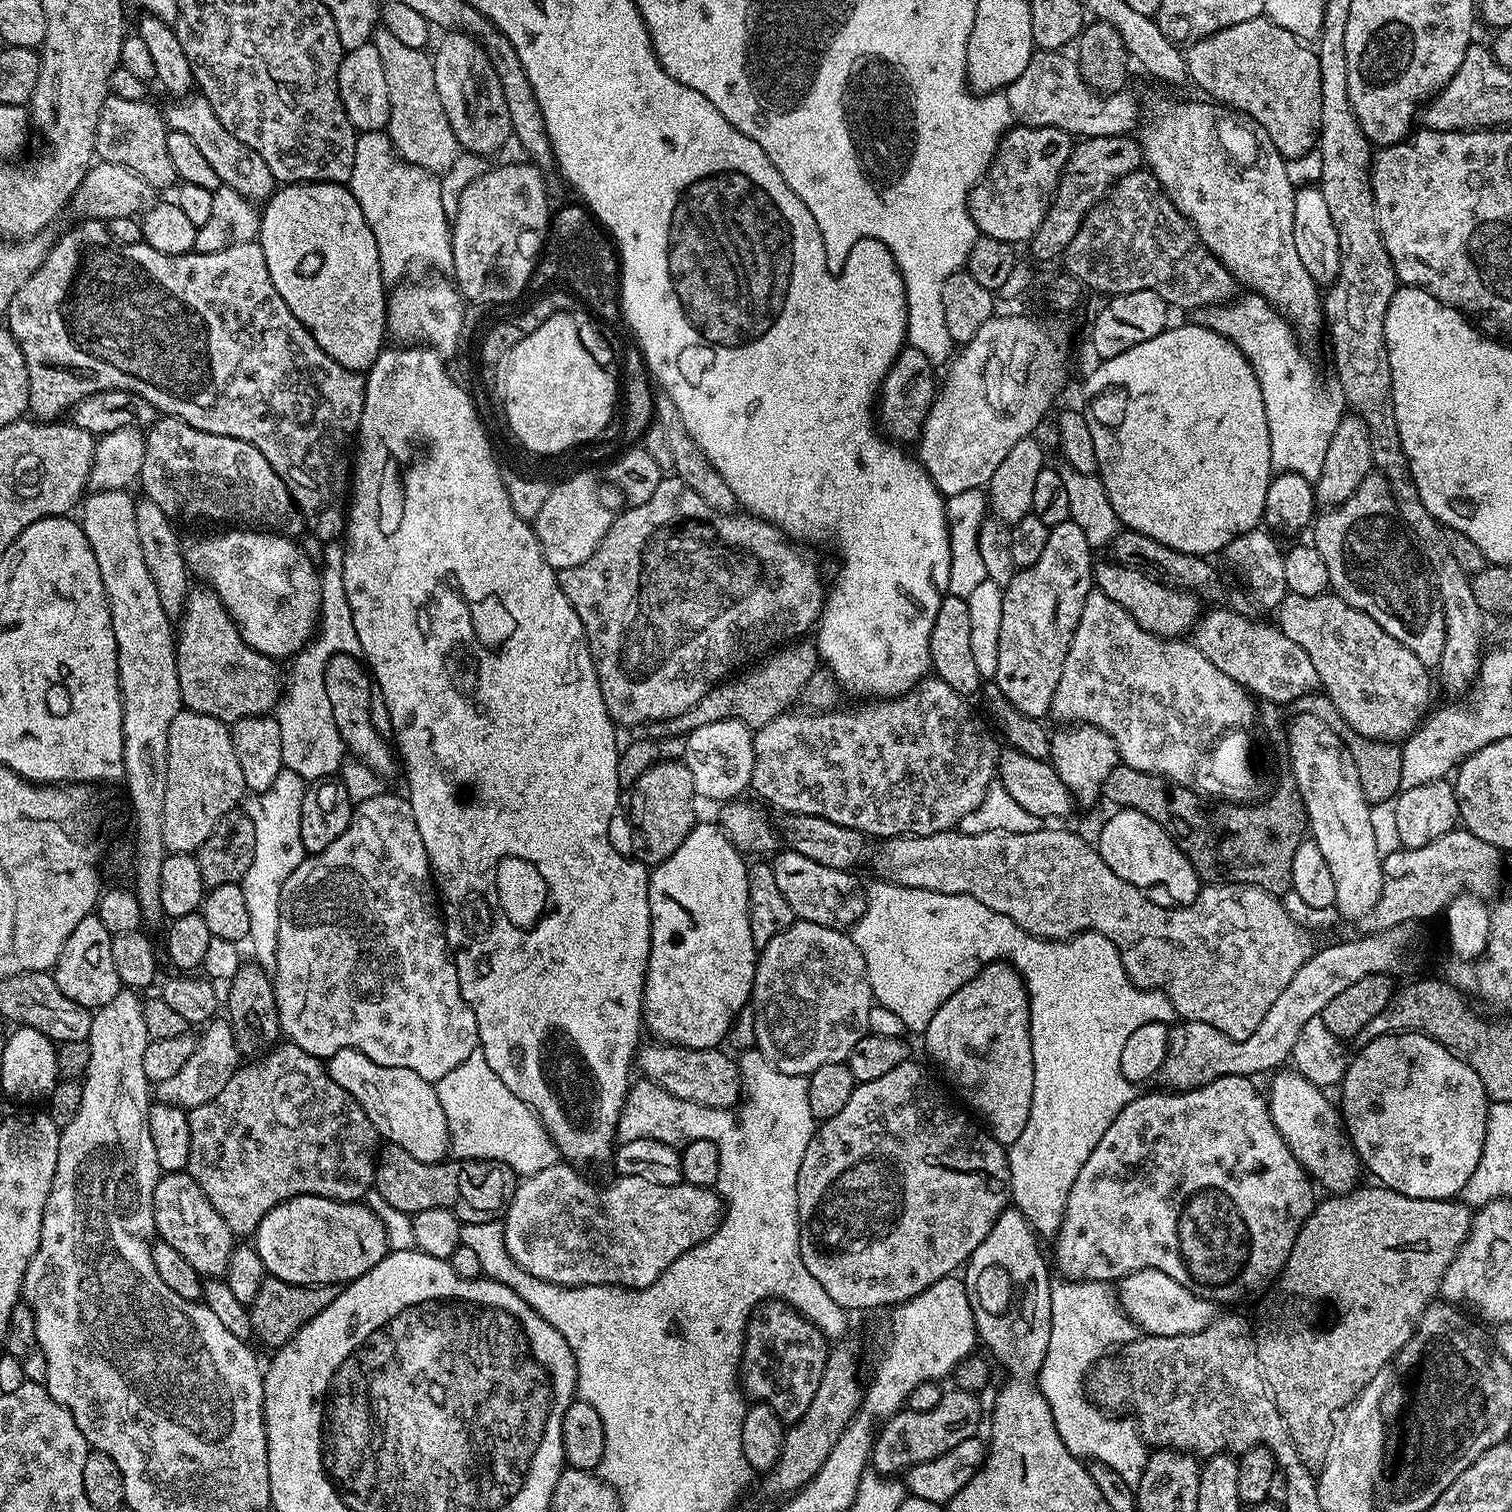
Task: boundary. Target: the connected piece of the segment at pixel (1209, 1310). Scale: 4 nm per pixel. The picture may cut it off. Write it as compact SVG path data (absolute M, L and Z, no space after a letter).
M1138 1270L1134 1274L1124 1277L1118 1284L1118 1295L1120 1303L1124 1305L1124 1312L1136 1324L1137 1329L1150 1336L1181 1336L1182 1334L1198 1334L1198 1330L1206 1330L1206 1326L1210 1326L1210 1322L1214 1322L1218 1315L1218 1308L1213 1301L1202 1298L1198 1294L1194 1294L1190 1290L1186 1290L1186 1286L1182 1286L1182 1282L1174 1282L1174 1278L1170 1278L1170 1274L1162 1274L1162 1270Z

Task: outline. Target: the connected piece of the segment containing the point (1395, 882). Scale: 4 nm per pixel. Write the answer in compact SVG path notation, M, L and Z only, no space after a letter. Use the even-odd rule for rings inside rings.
M1467 830L1447 832L1426 846L1401 847L1399 851L1383 857L1382 898L1378 898L1378 906L1372 911L1371 923L1376 923L1375 927L1382 929L1425 922L1431 916L1439 917L1449 902L1463 891L1488 898L1496 887L1501 887L1500 857L1502 852L1499 848Z

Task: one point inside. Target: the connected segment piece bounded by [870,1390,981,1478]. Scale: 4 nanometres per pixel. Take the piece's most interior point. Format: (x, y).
(907, 1438)

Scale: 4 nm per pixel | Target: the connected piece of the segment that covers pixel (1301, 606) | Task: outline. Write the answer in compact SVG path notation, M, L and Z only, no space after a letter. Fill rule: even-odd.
M1289 592L1286 598L1282 598L1275 616L1277 620L1275 620L1275 623L1280 631L1286 634L1286 638L1290 638L1290 642L1298 642L1298 646L1302 646L1302 650L1306 650L1306 654L1310 654L1310 662L1314 662L1314 670L1318 670L1319 687L1332 699L1334 706L1338 706L1338 712L1342 714L1345 722L1354 730L1358 730L1358 734L1362 734L1366 738L1374 738L1375 740L1403 742L1420 727L1422 721L1429 715L1430 705L1428 706L1428 703L1432 700L1432 680L1428 677L1429 669L1411 650L1406 646L1402 646L1402 642L1398 642L1398 638L1390 638L1390 634L1386 634L1386 630L1382 630L1382 626L1378 626L1378 622L1374 622L1374 618L1370 618L1362 610L1350 606L1342 597L1335 594L1325 594L1315 596L1314 598L1306 598L1302 594Z

